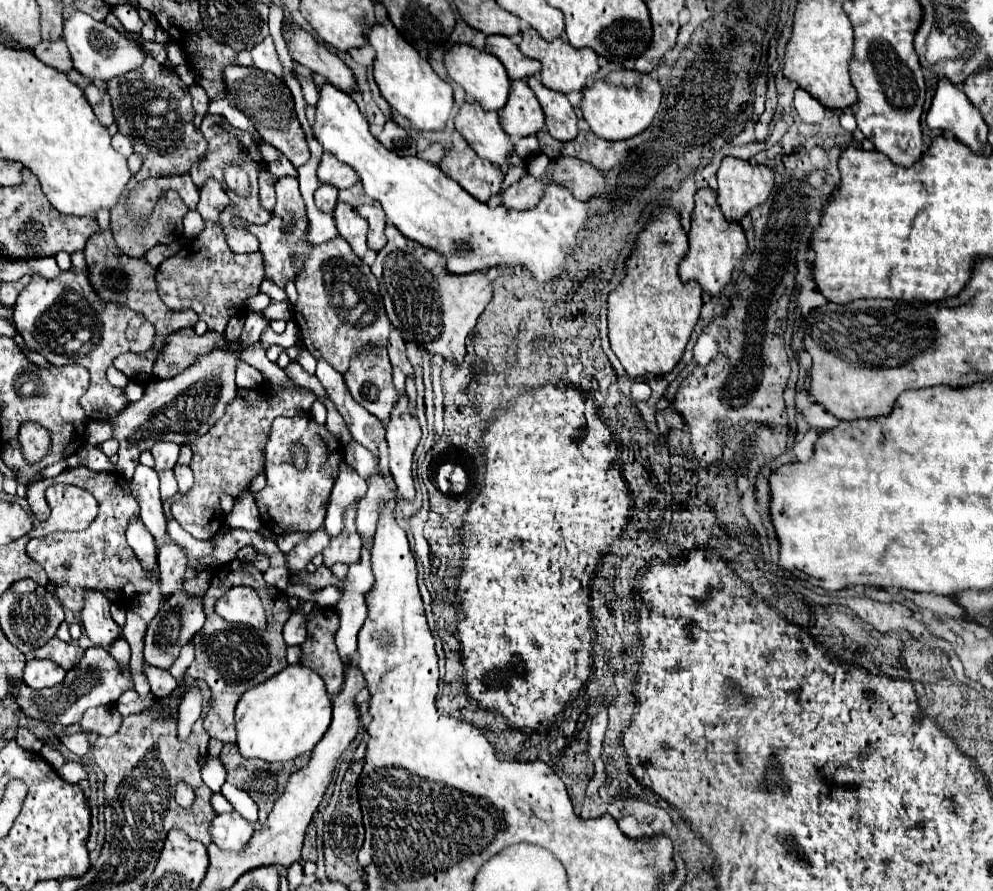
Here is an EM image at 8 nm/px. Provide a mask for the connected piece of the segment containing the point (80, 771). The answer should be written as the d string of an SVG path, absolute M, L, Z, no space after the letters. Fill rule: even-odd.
M70 761L70 763L66 763L60 771L58 771L68 783L80 783L80 781L84 781L84 779L88 779L88 773L86 773L86 769L80 765L80 763L76 763L76 761Z

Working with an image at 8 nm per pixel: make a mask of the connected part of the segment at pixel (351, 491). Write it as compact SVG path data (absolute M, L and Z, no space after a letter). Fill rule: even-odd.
M340 461L338 463L338 477L332 487L332 495L330 495L330 507L326 513L326 533L330 537L340 535L344 511L350 505L358 503L360 497L364 497L366 489L368 489L366 481L346 461Z

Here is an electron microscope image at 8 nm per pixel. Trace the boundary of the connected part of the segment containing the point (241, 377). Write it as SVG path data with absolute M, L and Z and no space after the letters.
M238 361L238 365L236 365L236 383L238 383L238 387L260 385L262 383L262 373L258 369L252 369L246 363Z

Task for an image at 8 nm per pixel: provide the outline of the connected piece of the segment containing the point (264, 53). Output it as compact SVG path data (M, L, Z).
M270 35L260 45L256 45L252 49L252 59L254 59L256 69L270 71L276 77L284 79L284 67L282 67L280 59L278 59L278 53L276 53L276 47L274 47L274 41L272 41Z

